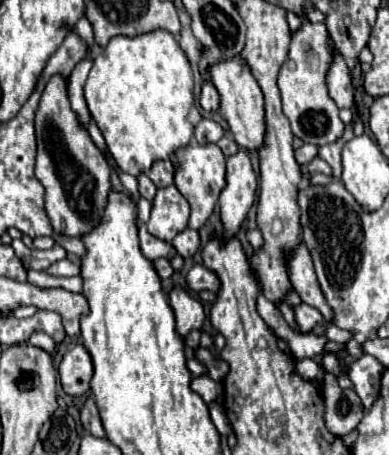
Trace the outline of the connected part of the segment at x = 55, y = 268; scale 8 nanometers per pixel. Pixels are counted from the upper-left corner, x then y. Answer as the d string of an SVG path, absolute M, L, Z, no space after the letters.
M63 259L63 261L57 261L53 263L49 269L47 269L49 275L55 275L55 277L73 277L73 275L79 275L79 265Z

